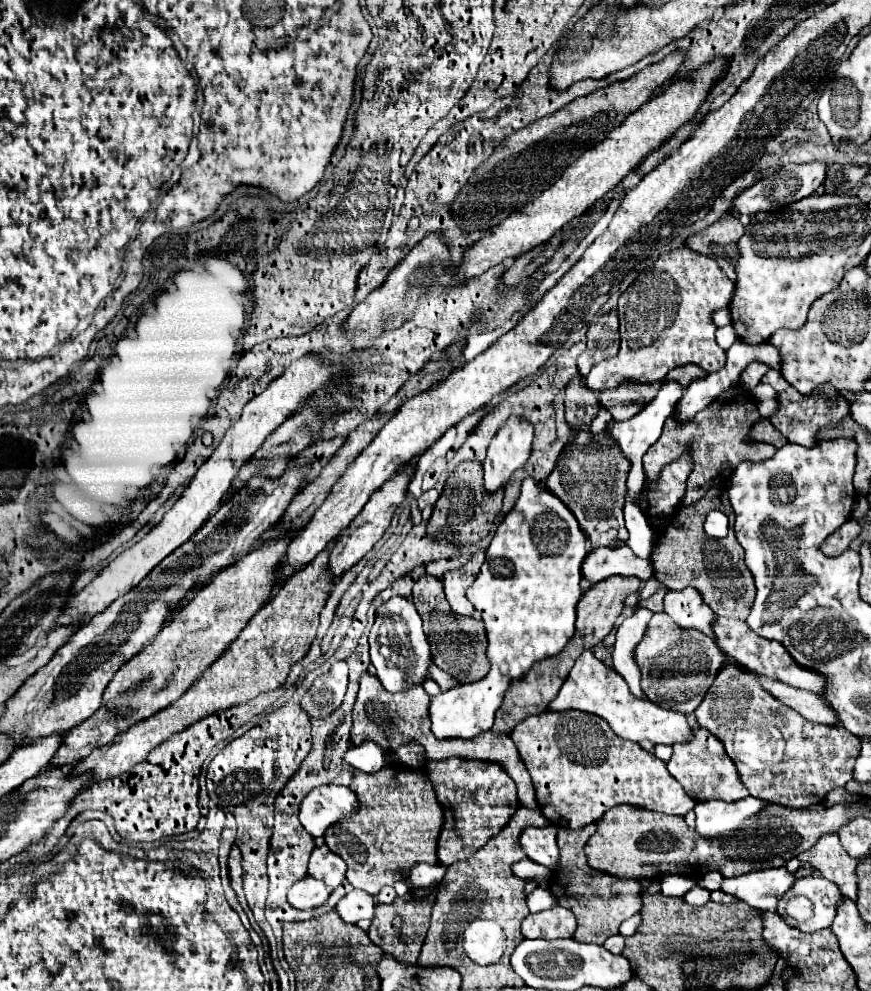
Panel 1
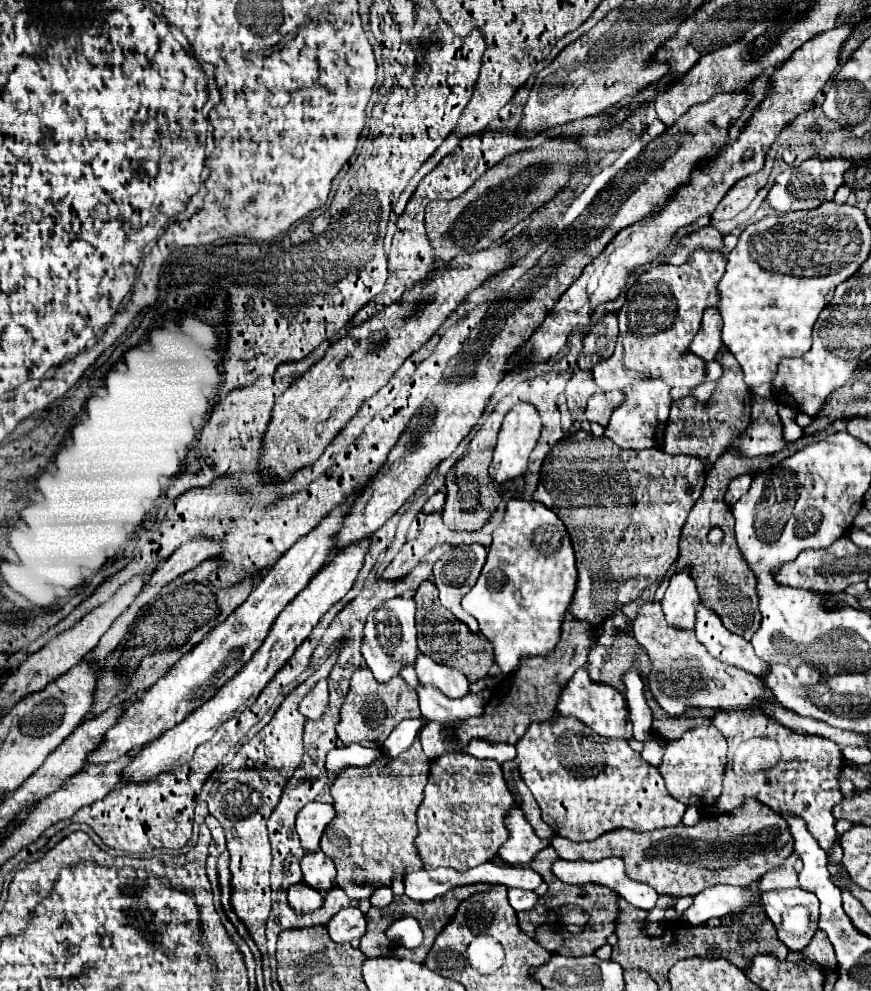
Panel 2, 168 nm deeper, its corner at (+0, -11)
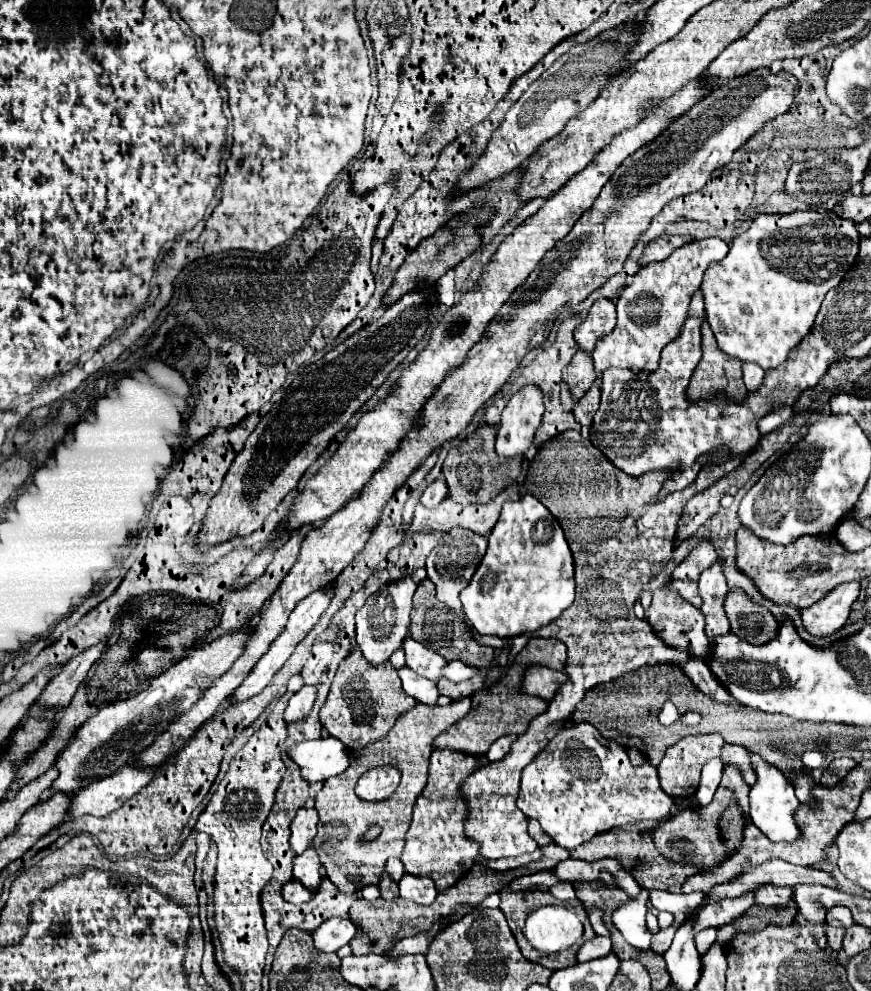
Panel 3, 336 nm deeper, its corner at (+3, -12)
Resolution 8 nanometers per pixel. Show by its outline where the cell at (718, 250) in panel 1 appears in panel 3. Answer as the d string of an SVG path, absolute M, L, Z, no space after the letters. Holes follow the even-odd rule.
M664 235L664 237L658 237L654 241L650 241L642 253L642 257L638 259L640 265L648 265L648 263L654 263L654 261L664 261L674 249L678 249L680 245L692 241L690 237L684 237L684 235Z

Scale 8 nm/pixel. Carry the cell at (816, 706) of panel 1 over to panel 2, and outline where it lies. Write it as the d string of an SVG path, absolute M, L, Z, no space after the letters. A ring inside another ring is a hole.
M645 602L639 610L637 610L637 618L631 626L633 638L639 642L639 646L649 654L651 658L651 672L649 672L649 688L653 698L659 702L659 706L667 712L667 716L681 716L691 708L701 708L701 710L731 710L731 708L747 708L751 704L755 704L755 700L775 700L775 696L771 696L771 692L767 692L767 686L763 684L763 680L755 674L749 674L741 668L733 668L729 664L723 664L719 660L715 660L705 648L703 644L699 644L699 640L695 638L695 630L675 630L665 622L661 604L653 604L653 602Z

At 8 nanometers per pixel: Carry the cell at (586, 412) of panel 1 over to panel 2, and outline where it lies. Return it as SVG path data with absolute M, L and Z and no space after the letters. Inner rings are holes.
M575 370L571 380L567 382L567 390L565 390L565 396L567 396L567 406L569 406L569 412L573 416L573 420L579 418L579 414L583 412L585 404L587 404L587 398L591 394L595 394L597 386L593 382L593 376L591 372L583 372L583 370Z

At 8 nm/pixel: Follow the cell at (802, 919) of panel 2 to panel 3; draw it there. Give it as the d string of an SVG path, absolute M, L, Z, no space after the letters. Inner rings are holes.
M764 885L764 887L756 887L752 893L754 893L754 901L764 907L784 907L792 899L792 889L788 887Z

